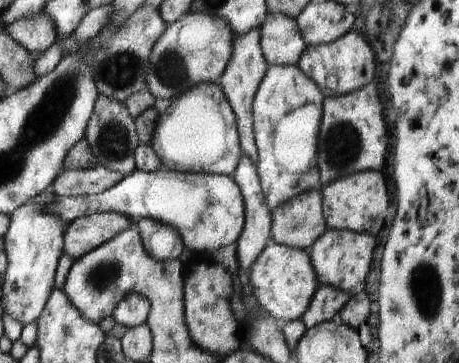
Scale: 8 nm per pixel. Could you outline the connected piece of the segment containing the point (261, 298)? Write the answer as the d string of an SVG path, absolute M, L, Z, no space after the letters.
M268 242L249 268L246 280L261 308L265 308L273 318L281 323L299 320L307 312L311 298L319 286L315 268L311 264L308 250Z

